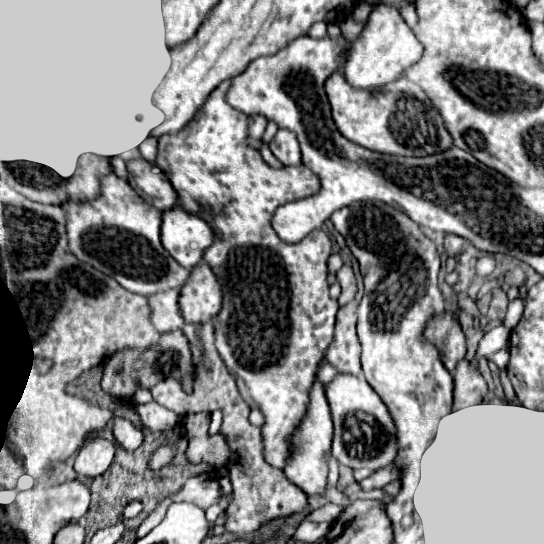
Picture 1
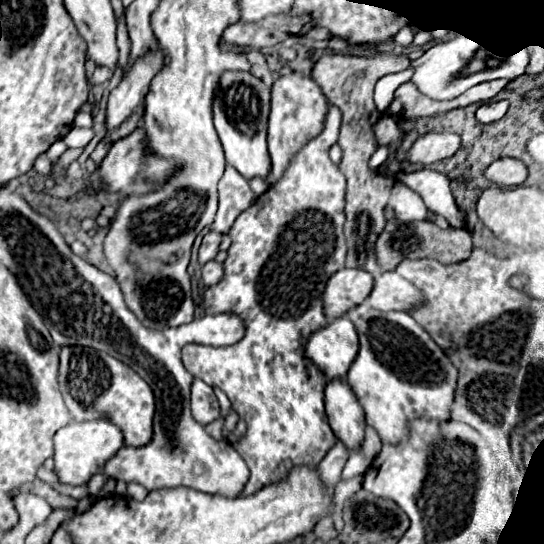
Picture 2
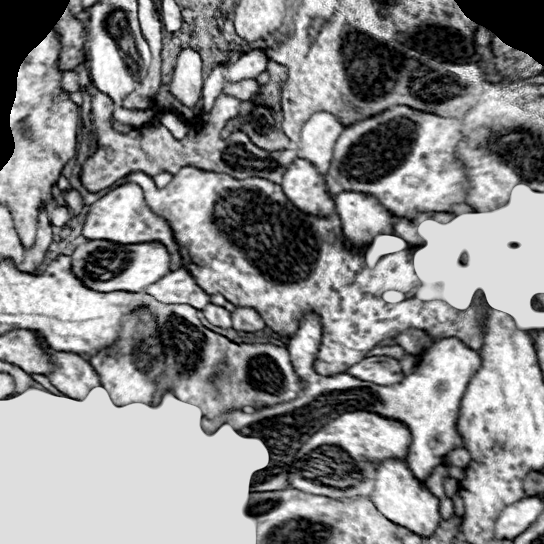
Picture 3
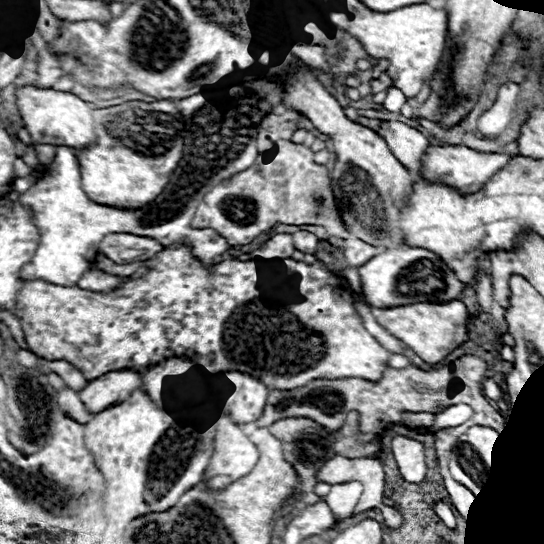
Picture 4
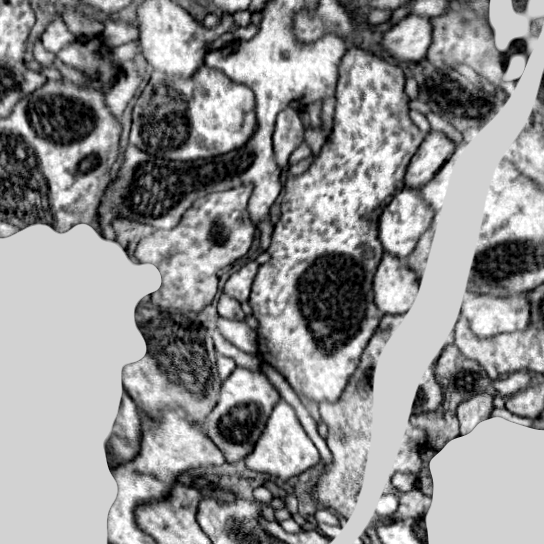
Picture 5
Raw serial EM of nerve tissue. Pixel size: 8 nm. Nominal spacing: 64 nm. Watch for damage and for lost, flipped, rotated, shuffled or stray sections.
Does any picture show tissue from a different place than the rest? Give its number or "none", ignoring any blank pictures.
none

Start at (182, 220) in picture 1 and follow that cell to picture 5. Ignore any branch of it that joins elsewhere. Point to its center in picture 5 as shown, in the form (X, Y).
(401, 223)

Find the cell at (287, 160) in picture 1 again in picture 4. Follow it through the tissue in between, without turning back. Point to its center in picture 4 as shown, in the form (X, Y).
(126, 247)

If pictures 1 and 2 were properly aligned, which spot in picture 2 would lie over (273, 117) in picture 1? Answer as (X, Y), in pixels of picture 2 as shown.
(208, 431)

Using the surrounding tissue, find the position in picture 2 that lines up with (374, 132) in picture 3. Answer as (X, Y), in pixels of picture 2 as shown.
(430, 353)

